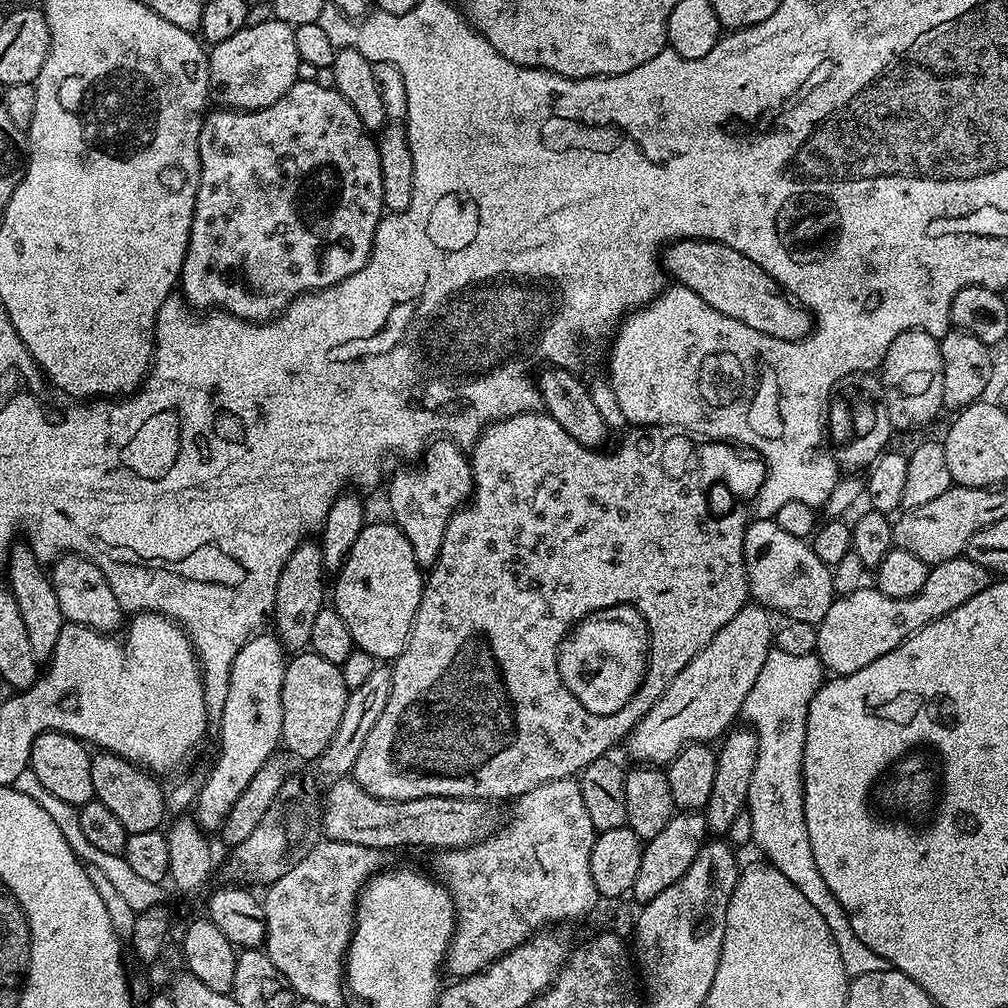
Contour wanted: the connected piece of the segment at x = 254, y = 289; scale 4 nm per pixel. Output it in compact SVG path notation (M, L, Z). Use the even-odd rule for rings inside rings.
M297 79L290 90L278 102L257 112L241 112L239 110L209 111L204 117L204 125L198 138L200 151L200 185L192 211L192 225L188 249L182 262L182 270L178 281L182 299L192 310L219 310L228 312L243 320L267 322L280 315L293 299L305 292L319 292L321 288L329 288L342 278L362 270L372 256L372 243L376 227L385 215L384 199L382 198L382 166L378 162L376 140L367 128L362 126L358 114L354 114L354 106L342 98L335 88L318 86L315 79Z

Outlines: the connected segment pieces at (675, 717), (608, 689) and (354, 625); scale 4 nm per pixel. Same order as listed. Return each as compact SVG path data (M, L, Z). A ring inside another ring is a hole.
M749 602L726 622L726 626L722 626L722 630L718 630L718 634L714 634L714 638L710 638L707 646L688 663L682 674L678 674L678 678L674 678L674 682L670 682L662 698L650 706L647 714L628 733L626 745L636 762L644 766L667 766L686 746L719 741L737 723L746 698L750 690L754 690L754 682L758 682L758 674L762 674L762 666L774 647L772 617L773 613L764 605Z
M618 604L613 608L593 612L575 625L560 642L556 665L566 690L570 690L574 698L577 698L578 702L590 711L590 714L601 714L606 717L622 710L622 707L626 706L626 703L637 692L638 686L644 680L648 665L648 650L649 630L645 619L631 604Z
M395 522L388 524L365 523L364 528L354 538L354 546L350 546L350 554L344 557L344 564L335 573L336 585L331 585L330 600L336 612L350 629L353 645L366 654L370 654L378 662L394 662L408 645L408 636L412 632L412 623L420 605L420 595L424 589L425 577L414 558L414 550L410 550L410 542L406 542L406 534Z

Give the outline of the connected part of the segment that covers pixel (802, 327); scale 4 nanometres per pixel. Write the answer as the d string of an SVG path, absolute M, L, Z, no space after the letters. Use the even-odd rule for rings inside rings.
M678 240L662 252L662 264L681 288L689 288L714 310L734 318L750 330L770 334L770 338L804 340L812 333L814 317L803 303L796 304L782 287L781 281L768 273L764 264L754 262L746 254L717 240Z

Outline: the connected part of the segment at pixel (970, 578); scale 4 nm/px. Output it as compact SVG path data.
M959 555L953 560L931 565L926 586L922 586L922 590L910 598L890 598L875 586L837 595L826 616L816 625L815 655L819 656L821 664L829 673L837 676L854 674L862 670L862 666L878 662L882 654L890 654L890 650L906 642L906 638L922 630L922 626L950 614L950 610L974 598L974 594L986 590L989 583L987 568Z

